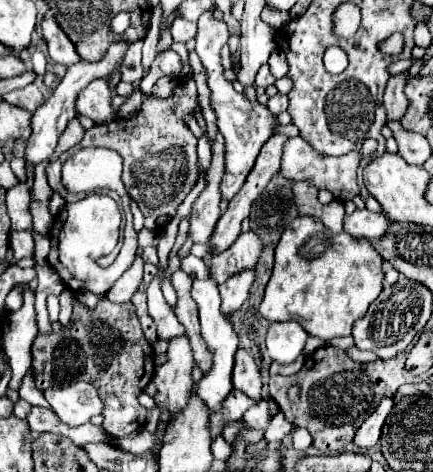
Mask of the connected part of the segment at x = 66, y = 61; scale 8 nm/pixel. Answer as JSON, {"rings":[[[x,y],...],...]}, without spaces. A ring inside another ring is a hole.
{"rings":[[[46,16],[46,18],[42,20],[42,34],[44,34],[44,40],[48,42],[50,58],[52,58],[56,64],[70,66],[70,64],[80,62],[80,56],[78,56],[74,44],[72,44],[70,38],[62,32],[62,28],[56,24],[56,20],[54,20],[52,16]]]}

